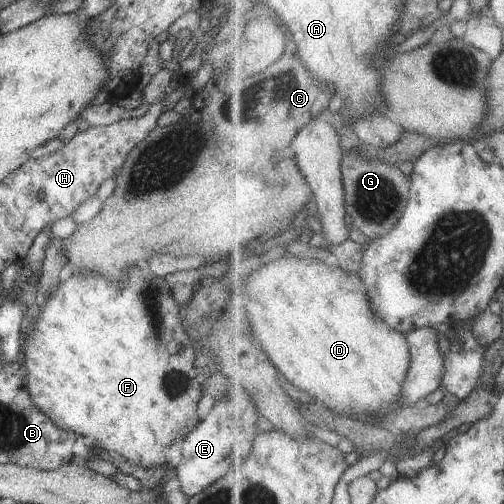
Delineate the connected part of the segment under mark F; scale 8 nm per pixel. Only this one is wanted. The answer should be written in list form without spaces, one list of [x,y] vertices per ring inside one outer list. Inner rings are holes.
[[[142,265],[128,269],[125,278],[119,283],[107,281],[102,275],[92,271],[79,273],[76,271],[71,278],[62,282],[56,291],[51,292],[50,297],[40,308],[38,322],[32,326],[32,332],[28,334],[28,340],[22,350],[23,358],[20,361],[27,370],[27,387],[32,400],[57,427],[69,433],[76,433],[78,436],[90,436],[98,448],[123,456],[127,461],[138,463],[147,469],[167,465],[162,453],[164,448],[173,444],[176,438],[184,437],[199,422],[206,407],[205,386],[195,365],[195,350],[182,326],[182,316],[179,314],[182,307],[174,302],[171,287],[172,285],[166,284],[163,278],[150,273]]]

